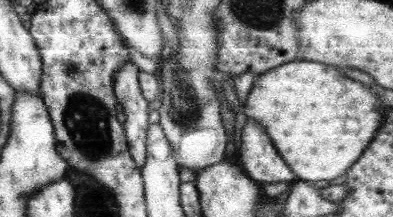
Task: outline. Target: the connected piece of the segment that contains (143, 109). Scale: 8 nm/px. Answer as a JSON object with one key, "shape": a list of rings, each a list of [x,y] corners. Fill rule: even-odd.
{"shape":[[[128,61],[115,72],[115,95],[123,106],[124,128],[127,128],[131,146],[131,156],[140,167],[147,163],[147,134],[150,127],[148,114],[150,102],[142,93],[139,83],[141,71],[135,63]]]}

